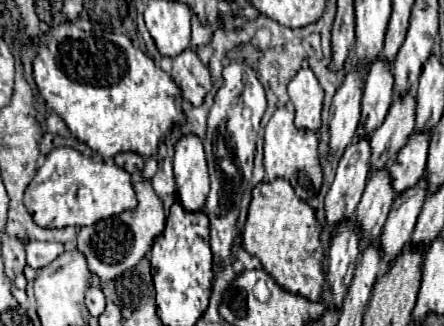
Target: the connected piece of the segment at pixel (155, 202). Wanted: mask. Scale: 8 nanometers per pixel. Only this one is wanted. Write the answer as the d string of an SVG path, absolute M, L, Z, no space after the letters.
M136 181L134 191L138 197L138 207L134 211L124 211L92 227L82 227L76 237L76 249L86 257L90 273L96 275L100 281L110 281L124 275L126 271L132 271L152 249L154 239L160 237L164 231L166 215L162 209L162 201L156 197L150 181Z

